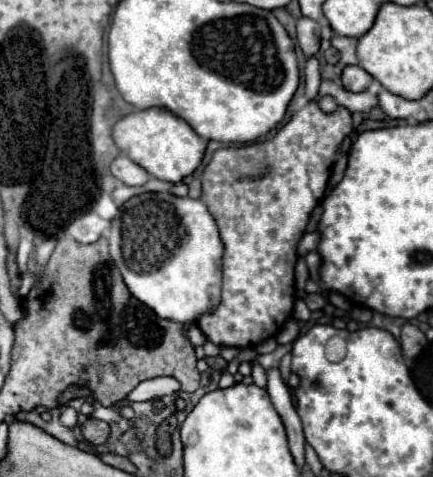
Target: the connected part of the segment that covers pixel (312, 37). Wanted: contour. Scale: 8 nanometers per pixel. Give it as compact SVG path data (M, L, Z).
M310 17L298 19L298 43L304 55L316 55L320 49L320 25Z

